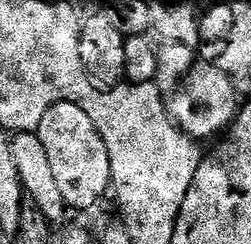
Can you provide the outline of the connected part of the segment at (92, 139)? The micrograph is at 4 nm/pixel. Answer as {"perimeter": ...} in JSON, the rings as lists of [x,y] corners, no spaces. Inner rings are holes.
{"perimeter":[[[59,102],[50,107],[46,116],[42,116],[38,135],[68,208],[88,210],[104,193],[109,193],[112,185],[110,152],[106,152],[106,144],[102,144],[98,128],[94,128],[90,116],[86,116],[78,104]]]}

